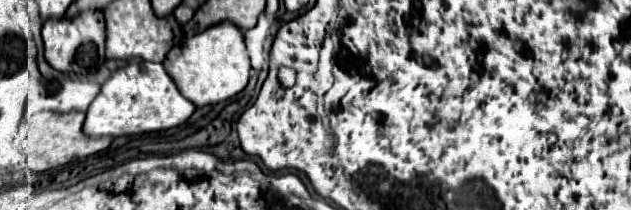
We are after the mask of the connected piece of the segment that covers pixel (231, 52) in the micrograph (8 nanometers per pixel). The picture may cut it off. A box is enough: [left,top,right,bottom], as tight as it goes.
[163,21,251,107]

